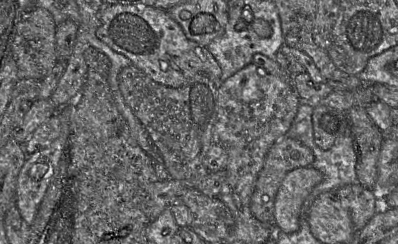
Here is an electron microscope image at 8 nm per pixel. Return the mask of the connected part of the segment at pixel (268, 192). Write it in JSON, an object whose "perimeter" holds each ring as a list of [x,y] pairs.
{"perimeter":[[[285,135],[268,151],[259,172],[251,199],[255,218],[268,227],[275,227],[275,198],[285,176],[296,168],[311,167],[312,150],[298,140]]]}

